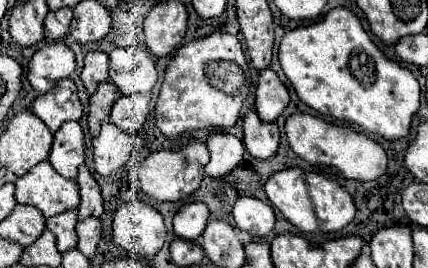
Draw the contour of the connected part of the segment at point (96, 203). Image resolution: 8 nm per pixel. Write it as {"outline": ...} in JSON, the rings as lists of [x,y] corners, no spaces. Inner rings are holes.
{"outline":[[[85,165],[79,167],[77,183],[79,183],[79,189],[81,189],[81,203],[79,203],[79,209],[77,209],[79,219],[101,217],[103,215],[103,199],[101,199],[101,193],[99,193],[99,185]]]}

